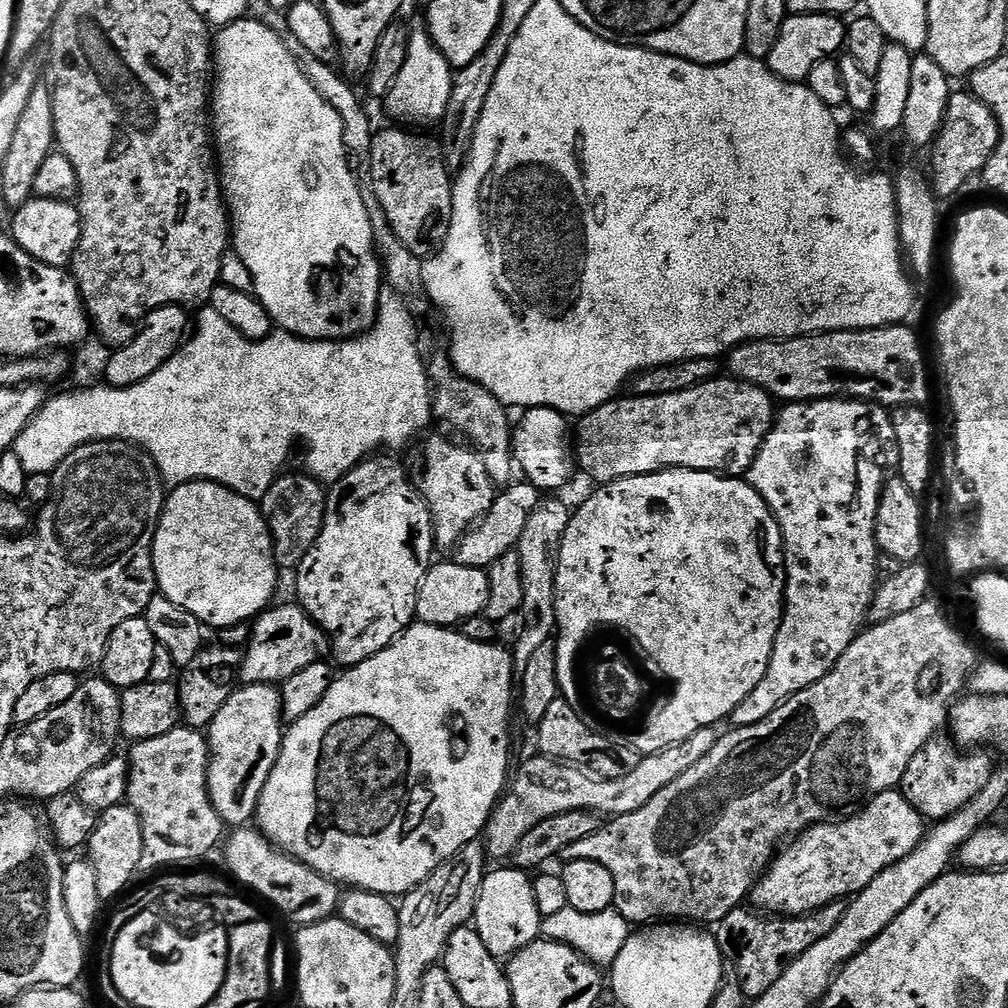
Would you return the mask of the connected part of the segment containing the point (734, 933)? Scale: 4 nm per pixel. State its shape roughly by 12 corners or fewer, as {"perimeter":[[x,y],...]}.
{"perimeter":[[734,909],[714,935],[745,997],[766,994],[846,914]]}

